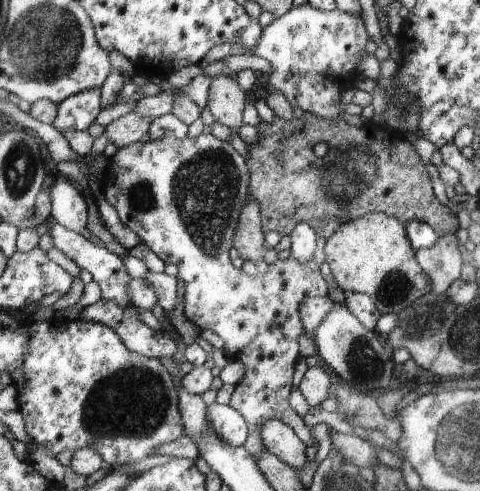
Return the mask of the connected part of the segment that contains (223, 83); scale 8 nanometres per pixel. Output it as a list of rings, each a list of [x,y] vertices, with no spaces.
[[[219,74],[212,78],[208,94],[208,110],[216,123],[228,126],[238,133],[244,125],[242,110],[246,104],[246,94],[236,82],[236,74]]]

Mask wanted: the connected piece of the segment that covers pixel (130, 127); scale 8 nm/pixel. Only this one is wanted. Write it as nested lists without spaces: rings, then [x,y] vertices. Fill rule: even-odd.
[[[129,113],[108,124],[104,134],[108,136],[109,143],[114,144],[116,148],[130,146],[149,133],[152,120],[152,118]]]

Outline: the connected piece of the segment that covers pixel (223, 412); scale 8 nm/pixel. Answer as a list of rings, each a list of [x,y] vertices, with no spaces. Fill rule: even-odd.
[[[213,403],[206,410],[210,430],[232,446],[244,445],[248,437],[248,422],[238,410],[229,405]]]

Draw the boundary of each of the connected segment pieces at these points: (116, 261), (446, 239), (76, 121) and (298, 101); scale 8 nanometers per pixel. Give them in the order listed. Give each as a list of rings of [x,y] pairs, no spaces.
[[[51,217],[47,220],[48,236],[52,238],[54,247],[62,250],[70,260],[74,260],[80,269],[88,271],[92,275],[93,281],[99,284],[102,292],[102,299],[110,302],[116,302],[122,308],[132,306],[130,304],[130,296],[128,296],[128,284],[132,280],[132,276],[126,271],[126,266],[120,256],[109,252],[106,248],[96,246],[89,240],[84,238],[82,234],[76,233],[66,228],[63,228],[58,222],[55,222]]]
[[[456,234],[440,236],[430,248],[418,250],[417,261],[433,284],[435,294],[445,294],[461,278],[464,260]]]
[[[102,86],[78,92],[64,100],[57,108],[54,123],[60,133],[64,130],[87,130],[102,111]]]
[[[308,2],[294,6],[286,15],[275,18],[264,28],[260,44],[247,49],[242,45],[224,43],[216,46],[200,60],[201,69],[211,62],[222,61],[232,55],[262,56],[274,68],[268,78],[268,91],[282,92],[292,108],[316,114],[322,120],[340,120],[344,114],[340,106],[340,84],[356,64],[362,62],[362,52],[368,46],[368,32],[362,18],[342,10],[322,11],[312,8]]]

